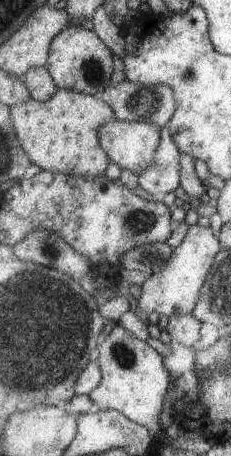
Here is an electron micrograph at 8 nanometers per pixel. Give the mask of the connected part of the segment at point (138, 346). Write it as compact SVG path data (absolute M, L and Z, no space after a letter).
M116 323L106 339L98 344L95 359L101 378L87 393L95 409L117 411L145 427L148 433L158 433L158 413L162 409L162 397L168 391L168 372L162 367L162 357L156 357L156 351L147 341L139 340Z

